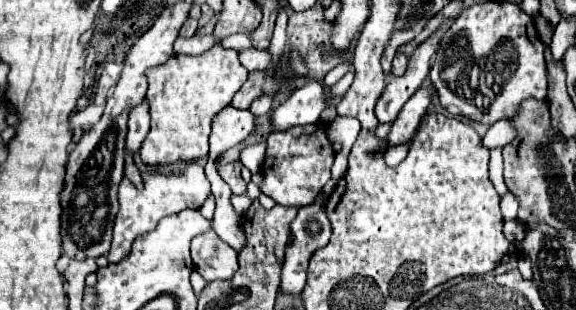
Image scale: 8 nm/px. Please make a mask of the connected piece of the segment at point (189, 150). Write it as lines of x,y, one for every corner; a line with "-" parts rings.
213,47
201,55
173,55
167,63
153,67
147,71
149,79
149,91
147,99
151,103
151,131
145,137
141,145
141,159
147,165
153,167
165,167
173,165
177,161
199,161
209,155
209,133
211,133
211,119
231,103
233,95
241,89
241,85
247,81
249,71
239,63
235,49
223,49

